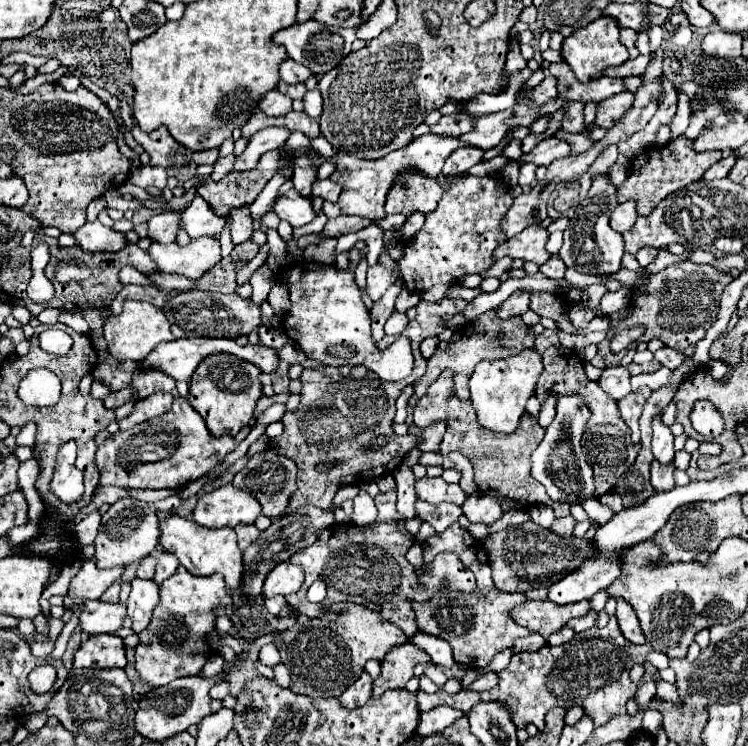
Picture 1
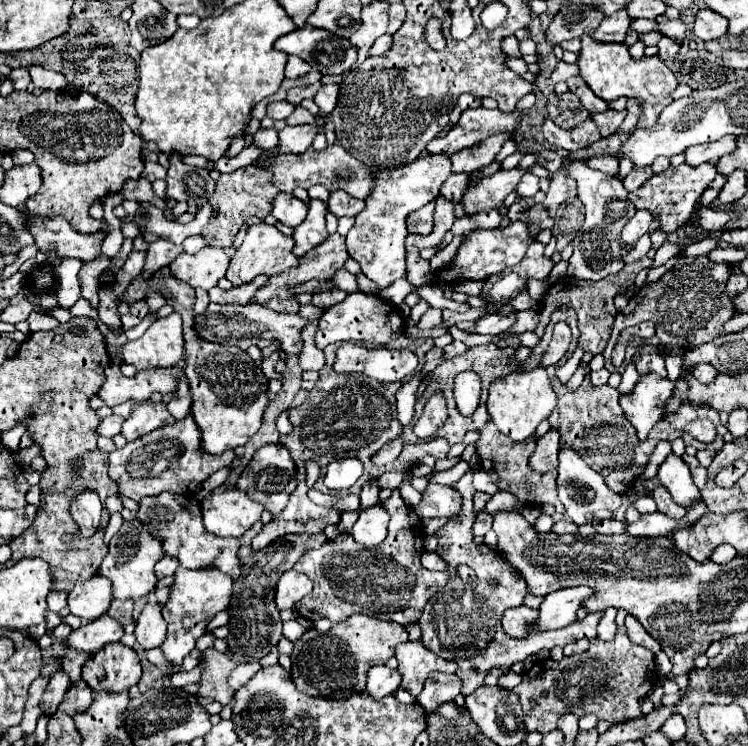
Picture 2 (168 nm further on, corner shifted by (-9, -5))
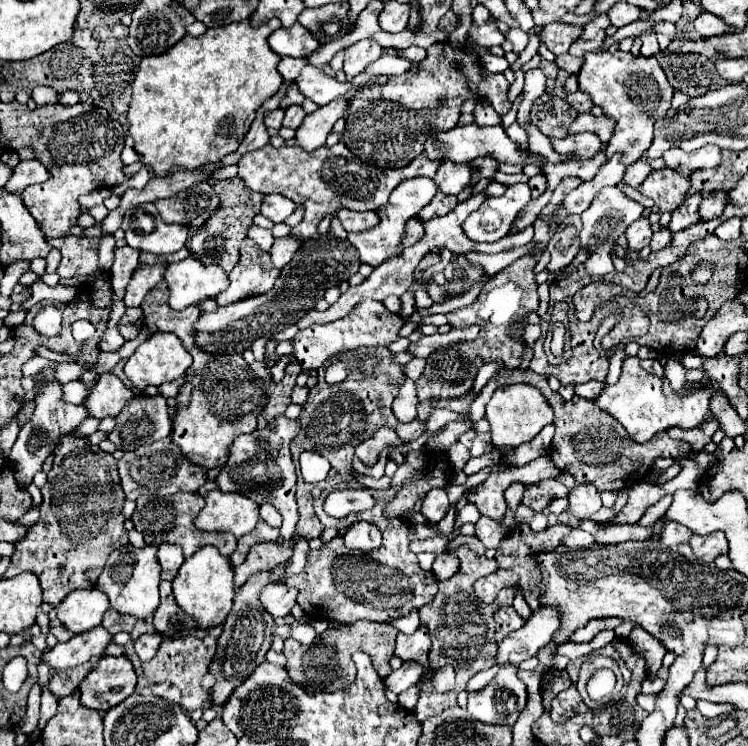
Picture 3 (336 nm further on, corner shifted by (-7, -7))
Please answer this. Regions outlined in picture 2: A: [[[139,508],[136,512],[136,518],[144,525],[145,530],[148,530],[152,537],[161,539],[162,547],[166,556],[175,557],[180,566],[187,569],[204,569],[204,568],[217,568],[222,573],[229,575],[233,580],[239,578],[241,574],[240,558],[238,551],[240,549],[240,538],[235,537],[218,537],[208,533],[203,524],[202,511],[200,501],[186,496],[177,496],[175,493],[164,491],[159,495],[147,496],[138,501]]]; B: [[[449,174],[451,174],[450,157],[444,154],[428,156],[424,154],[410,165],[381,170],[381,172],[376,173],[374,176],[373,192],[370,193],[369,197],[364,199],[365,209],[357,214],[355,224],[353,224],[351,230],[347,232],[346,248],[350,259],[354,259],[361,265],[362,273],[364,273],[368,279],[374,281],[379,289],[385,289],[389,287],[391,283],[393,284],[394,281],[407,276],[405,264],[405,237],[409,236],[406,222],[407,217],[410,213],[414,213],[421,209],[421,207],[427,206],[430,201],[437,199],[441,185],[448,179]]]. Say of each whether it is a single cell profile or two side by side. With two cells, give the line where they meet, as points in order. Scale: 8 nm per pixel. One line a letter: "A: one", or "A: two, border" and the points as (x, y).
A: one
B: one

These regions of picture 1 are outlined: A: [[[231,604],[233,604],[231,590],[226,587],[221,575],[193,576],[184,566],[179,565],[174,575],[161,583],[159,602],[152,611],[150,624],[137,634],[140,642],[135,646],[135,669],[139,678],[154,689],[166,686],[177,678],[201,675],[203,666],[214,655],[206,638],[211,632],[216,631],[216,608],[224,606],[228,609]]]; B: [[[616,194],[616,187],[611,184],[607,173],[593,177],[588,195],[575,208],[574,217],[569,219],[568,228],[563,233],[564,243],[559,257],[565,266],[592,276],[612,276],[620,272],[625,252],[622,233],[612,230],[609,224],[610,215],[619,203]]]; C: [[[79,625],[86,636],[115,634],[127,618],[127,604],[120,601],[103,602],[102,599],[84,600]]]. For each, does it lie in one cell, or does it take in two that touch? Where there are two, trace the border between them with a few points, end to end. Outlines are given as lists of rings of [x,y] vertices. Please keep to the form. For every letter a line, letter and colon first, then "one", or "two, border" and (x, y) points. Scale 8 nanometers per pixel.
A: one
B: one
C: one

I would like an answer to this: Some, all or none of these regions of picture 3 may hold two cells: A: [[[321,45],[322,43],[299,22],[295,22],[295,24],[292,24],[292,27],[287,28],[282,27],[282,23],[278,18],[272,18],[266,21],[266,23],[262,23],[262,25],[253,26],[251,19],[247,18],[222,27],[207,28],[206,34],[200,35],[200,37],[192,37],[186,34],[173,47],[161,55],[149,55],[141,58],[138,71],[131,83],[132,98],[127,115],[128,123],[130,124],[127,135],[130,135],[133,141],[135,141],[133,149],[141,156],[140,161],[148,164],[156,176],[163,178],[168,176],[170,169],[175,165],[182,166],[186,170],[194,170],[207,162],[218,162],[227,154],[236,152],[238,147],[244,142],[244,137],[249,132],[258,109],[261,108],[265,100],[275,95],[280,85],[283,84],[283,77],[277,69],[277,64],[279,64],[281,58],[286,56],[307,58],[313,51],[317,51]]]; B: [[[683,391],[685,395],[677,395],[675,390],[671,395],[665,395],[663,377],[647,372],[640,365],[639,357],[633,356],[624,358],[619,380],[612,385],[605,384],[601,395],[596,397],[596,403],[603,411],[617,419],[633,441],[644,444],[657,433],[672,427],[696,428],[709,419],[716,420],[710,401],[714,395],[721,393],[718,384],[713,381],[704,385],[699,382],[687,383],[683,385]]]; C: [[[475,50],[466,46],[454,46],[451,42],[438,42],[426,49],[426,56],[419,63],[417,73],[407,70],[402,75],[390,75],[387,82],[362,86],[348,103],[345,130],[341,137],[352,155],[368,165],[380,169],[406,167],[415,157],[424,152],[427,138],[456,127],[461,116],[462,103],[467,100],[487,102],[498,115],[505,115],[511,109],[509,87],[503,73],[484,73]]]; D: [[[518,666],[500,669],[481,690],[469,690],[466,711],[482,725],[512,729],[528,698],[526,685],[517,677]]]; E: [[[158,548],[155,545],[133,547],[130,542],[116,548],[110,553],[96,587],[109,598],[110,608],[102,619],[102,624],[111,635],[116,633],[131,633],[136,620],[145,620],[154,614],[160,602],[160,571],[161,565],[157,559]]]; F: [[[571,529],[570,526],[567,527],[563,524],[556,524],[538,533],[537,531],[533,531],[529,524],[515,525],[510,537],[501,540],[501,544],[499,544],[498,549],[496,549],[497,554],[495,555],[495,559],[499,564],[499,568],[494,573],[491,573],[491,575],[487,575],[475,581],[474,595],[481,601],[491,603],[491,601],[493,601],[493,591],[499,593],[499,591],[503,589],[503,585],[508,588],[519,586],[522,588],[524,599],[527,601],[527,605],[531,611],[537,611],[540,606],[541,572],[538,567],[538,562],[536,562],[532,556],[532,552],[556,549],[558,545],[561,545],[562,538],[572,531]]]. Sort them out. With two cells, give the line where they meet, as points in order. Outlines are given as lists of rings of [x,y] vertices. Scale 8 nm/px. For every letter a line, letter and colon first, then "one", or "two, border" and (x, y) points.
A: two, border (281, 27), (279, 26), (268, 37), (267, 41), (270, 48), (282, 57)
B: one
C: one
D: one
E: two, border (110, 608), (114, 608), (122, 613), (131, 614), (136, 619)
F: one

